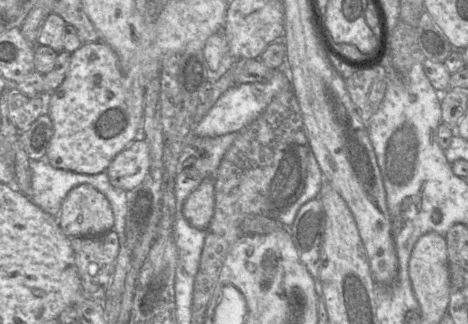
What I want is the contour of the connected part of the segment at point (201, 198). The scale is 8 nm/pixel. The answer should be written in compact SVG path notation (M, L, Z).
M207 178L184 202L184 218L192 227L206 231L214 214L214 201L214 178Z

